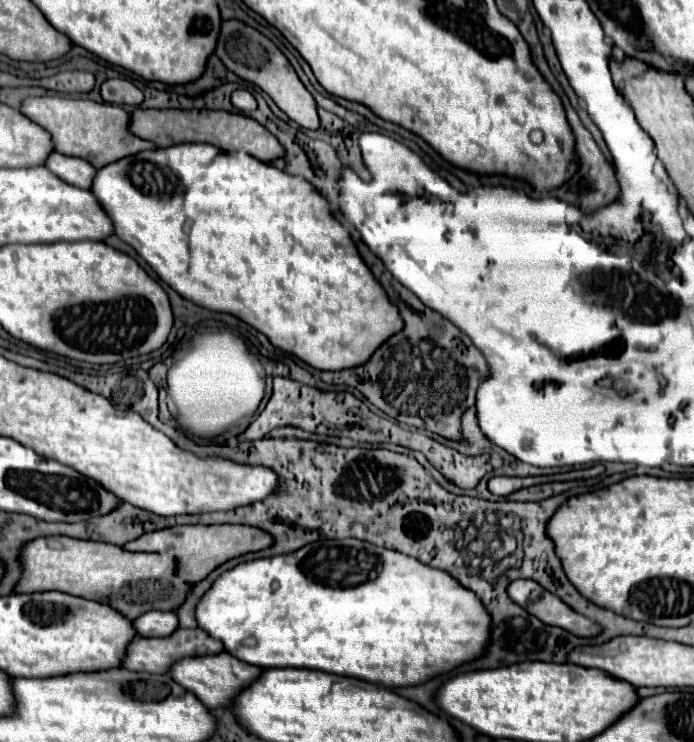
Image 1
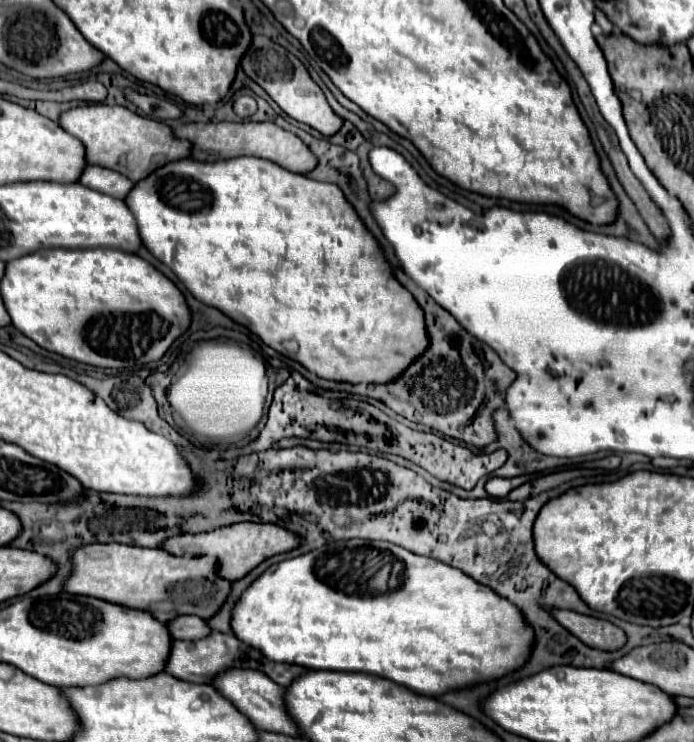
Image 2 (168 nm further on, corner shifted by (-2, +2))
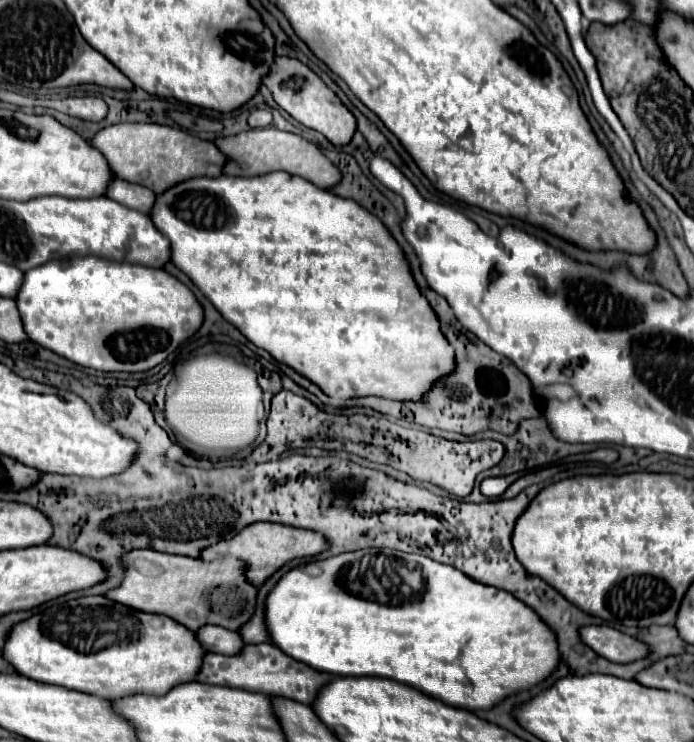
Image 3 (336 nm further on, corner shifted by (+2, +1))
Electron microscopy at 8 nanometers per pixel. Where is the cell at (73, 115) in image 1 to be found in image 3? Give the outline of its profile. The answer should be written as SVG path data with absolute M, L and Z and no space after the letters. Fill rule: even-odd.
M123 123L105 127L95 135L91 145L95 145L107 157L113 173L119 179L151 187L151 191L155 191L157 195L193 177L221 177L223 167L227 163L227 155L223 155L215 143L211 141L207 143L175 127L155 123ZM207 147L209 147L209 165L207 165Z

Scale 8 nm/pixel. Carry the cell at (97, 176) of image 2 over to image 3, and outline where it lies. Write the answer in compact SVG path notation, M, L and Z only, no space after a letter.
M115 179L109 185L107 197L127 205L129 209L135 209L135 211L141 211L141 213L149 215L149 211L155 205L155 197L157 195L151 189L143 187L143 185L133 185L133 183L127 183L123 179Z

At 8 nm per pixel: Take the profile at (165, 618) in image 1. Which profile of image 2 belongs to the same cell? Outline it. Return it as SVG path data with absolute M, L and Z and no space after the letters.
M175 616L171 622L167 622L167 630L171 638L175 640L187 640L187 638L203 638L203 634L209 632L205 620L201 622L199 616Z

